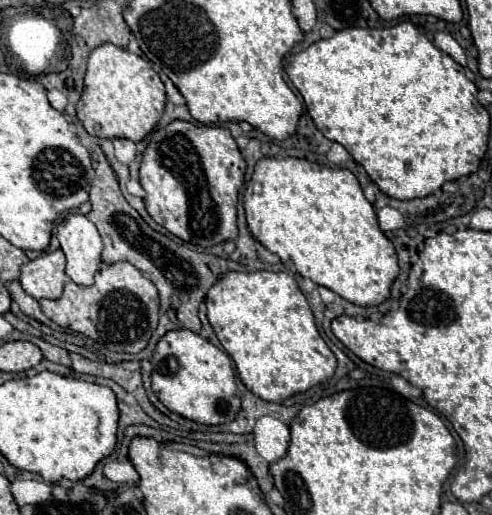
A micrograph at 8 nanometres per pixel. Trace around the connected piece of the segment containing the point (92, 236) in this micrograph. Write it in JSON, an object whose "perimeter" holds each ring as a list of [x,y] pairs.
{"perimeter":[[[71,213],[59,225],[59,243],[67,257],[65,273],[77,285],[91,285],[93,275],[101,265],[103,243],[97,227],[87,219],[87,215]]]}

